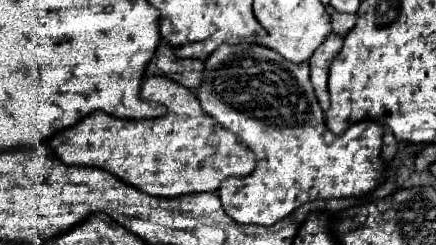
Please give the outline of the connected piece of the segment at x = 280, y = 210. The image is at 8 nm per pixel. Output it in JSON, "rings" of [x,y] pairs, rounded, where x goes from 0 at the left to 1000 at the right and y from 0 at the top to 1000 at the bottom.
{"rings":[[[509,180],[468,261],[468,335],[454,359],[454,408],[468,457],[482,465],[495,498],[505,498],[518,531],[546,547],[555,580],[587,629],[592,661],[587,694],[573,718],[532,727],[532,751],[528,735],[514,735],[500,776],[514,857],[546,914],[624,922],[647,890],[665,882],[702,824],[844,800],[881,743],[890,678],[872,645],[881,563],[876,514],[839,490],[803,514],[784,555],[761,555],[752,522],[743,522],[739,555],[739,441],[720,392],[711,343],[711,269],[702,253],[661,253],[638,212],[592,180]]]}

